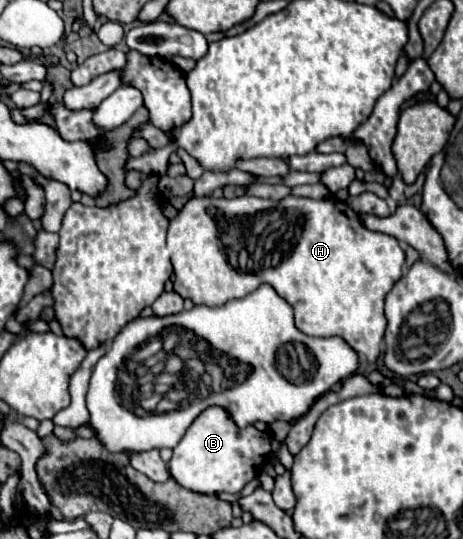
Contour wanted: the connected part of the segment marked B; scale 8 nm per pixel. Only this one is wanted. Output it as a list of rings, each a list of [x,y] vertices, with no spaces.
[[[210,406],[192,422],[180,444],[174,448],[168,470],[172,478],[186,490],[200,494],[240,494],[242,488],[264,468],[270,452],[268,432],[260,432],[254,426],[238,428],[224,408]]]

